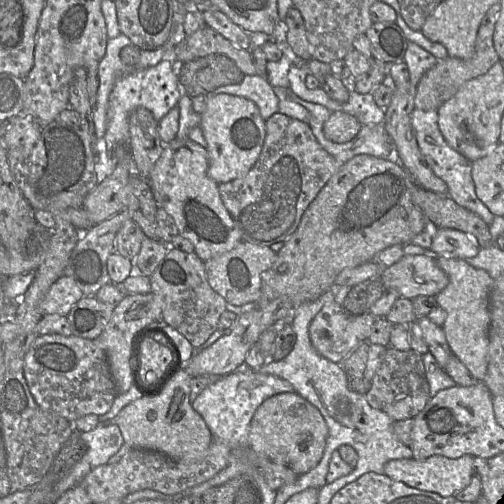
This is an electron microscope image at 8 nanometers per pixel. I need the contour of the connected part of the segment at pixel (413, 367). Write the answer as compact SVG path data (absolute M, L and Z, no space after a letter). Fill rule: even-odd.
M388 347L386 356L371 380L371 388L365 397L371 407L386 413L393 421L414 418L431 398L422 355L412 348L401 351Z

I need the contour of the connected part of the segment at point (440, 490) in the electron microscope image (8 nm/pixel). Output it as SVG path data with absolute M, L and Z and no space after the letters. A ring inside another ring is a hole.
M440 455L430 456L424 460L395 459L385 464L384 472L389 478L423 491L434 492L442 497L455 496L466 488L474 475L474 457L464 455L459 458L447 458Z

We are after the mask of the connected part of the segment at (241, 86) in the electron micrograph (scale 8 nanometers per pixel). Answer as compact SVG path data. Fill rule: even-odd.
M245 75L241 83L219 87L206 95L210 98L218 94L229 94L253 101L265 121L279 112L279 99L274 92L274 87L270 85L267 78L258 75Z

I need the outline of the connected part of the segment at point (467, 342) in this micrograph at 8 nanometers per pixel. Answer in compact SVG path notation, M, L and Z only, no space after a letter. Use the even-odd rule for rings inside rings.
M434 256L448 277L447 286L435 298L446 312L442 325L452 353L467 367L472 376L483 382L488 367L488 335L490 327L489 297L494 279L483 269L471 266L466 260Z

